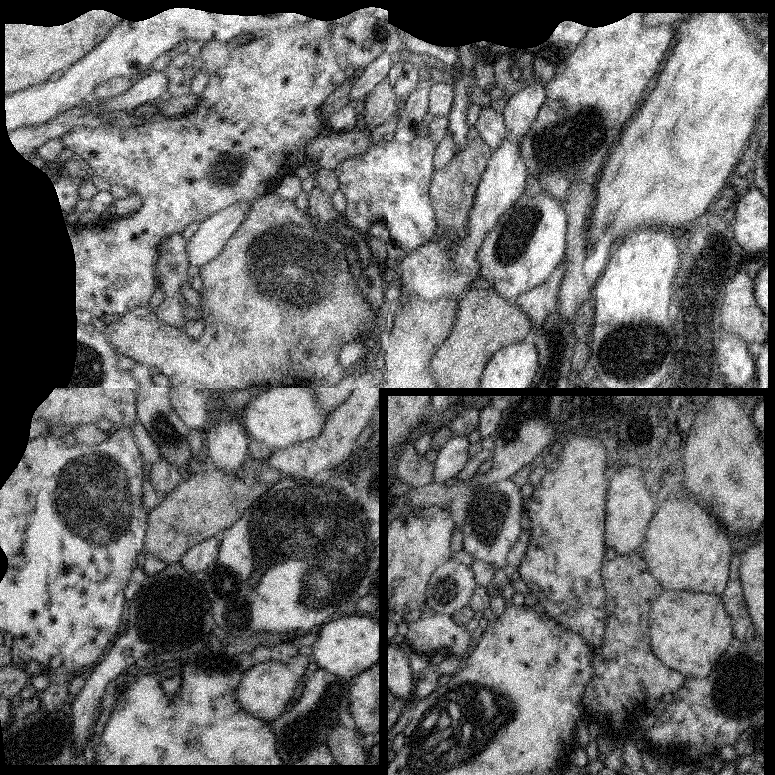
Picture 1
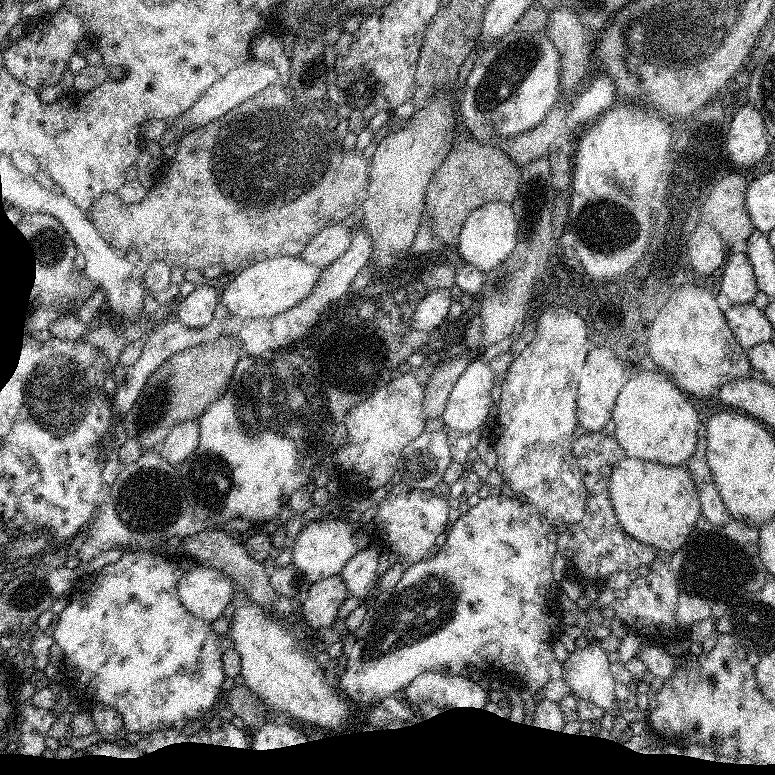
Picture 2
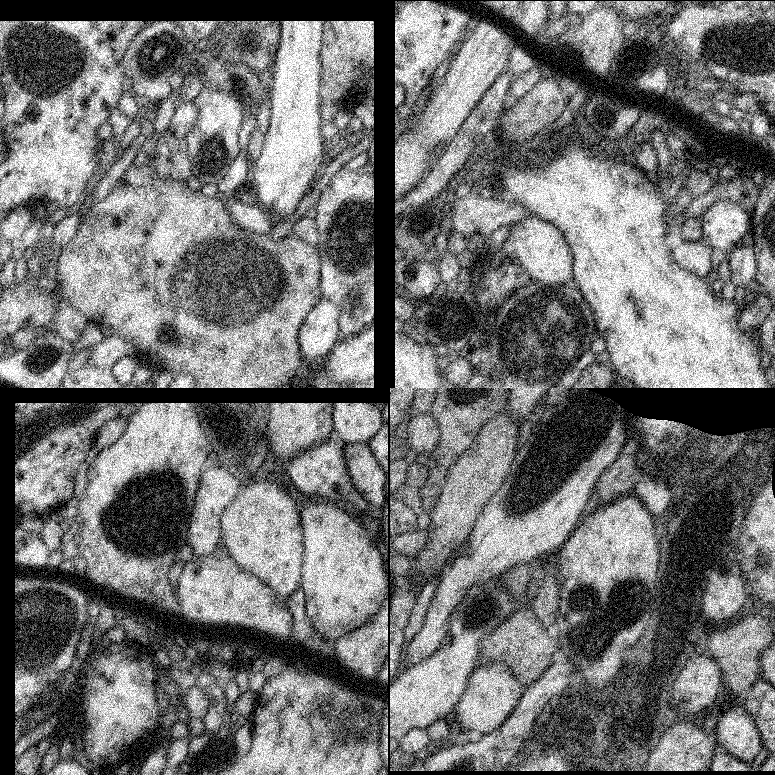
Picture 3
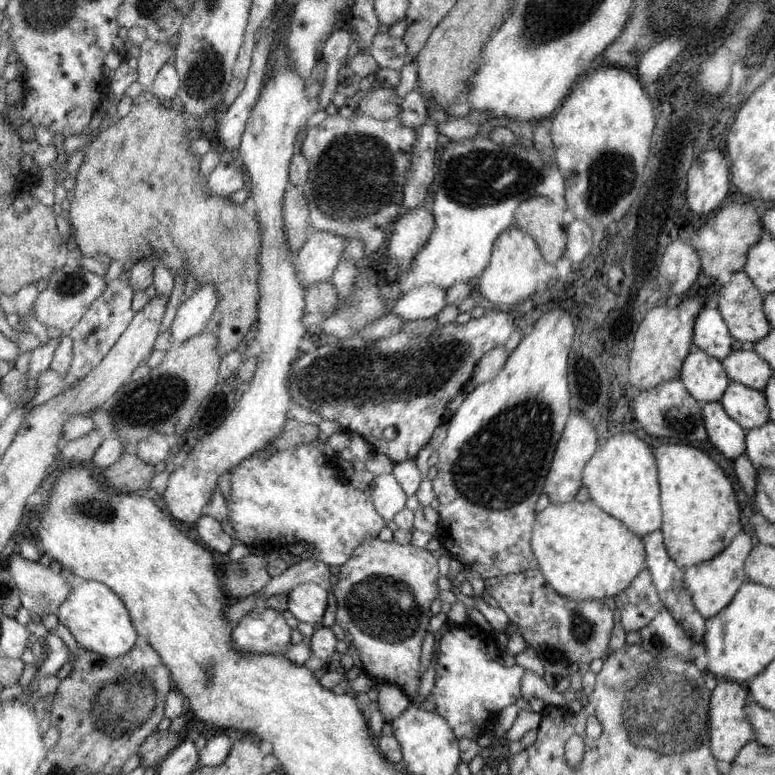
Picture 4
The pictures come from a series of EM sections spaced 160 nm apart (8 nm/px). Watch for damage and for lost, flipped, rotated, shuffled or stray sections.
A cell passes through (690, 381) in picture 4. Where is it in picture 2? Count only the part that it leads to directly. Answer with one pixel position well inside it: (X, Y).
(738, 283)

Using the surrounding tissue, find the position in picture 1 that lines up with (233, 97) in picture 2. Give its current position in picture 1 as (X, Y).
(249, 209)

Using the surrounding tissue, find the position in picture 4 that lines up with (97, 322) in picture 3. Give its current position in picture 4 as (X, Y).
(110, 258)

